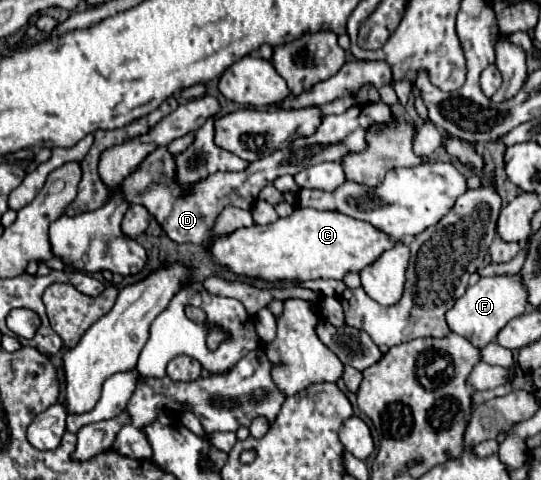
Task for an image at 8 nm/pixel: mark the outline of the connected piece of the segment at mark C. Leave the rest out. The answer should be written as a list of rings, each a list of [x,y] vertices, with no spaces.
[[[294,207],[290,217],[278,217],[268,225],[252,225],[236,229],[224,237],[216,237],[208,247],[212,263],[226,267],[234,275],[248,279],[262,279],[268,283],[276,281],[308,281],[308,279],[342,279],[350,271],[362,271],[386,247],[396,241],[382,235],[382,231],[338,215],[338,211],[316,211]]]

